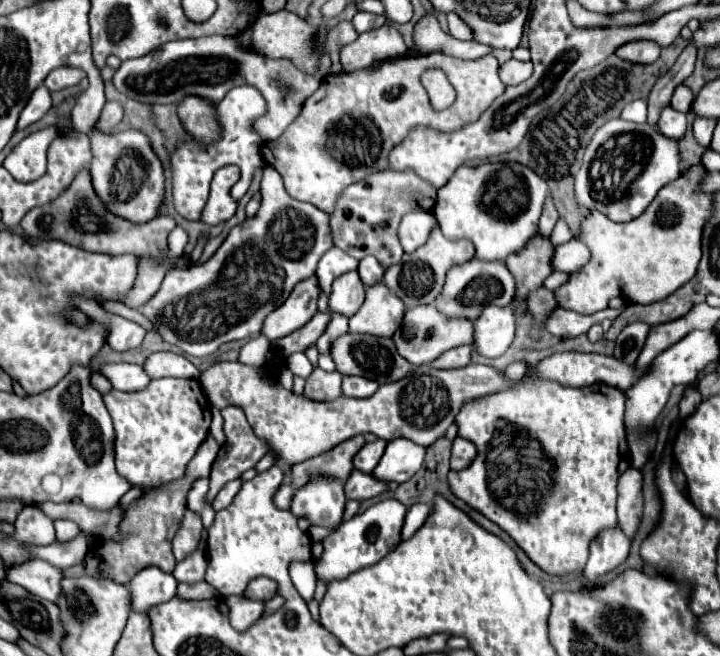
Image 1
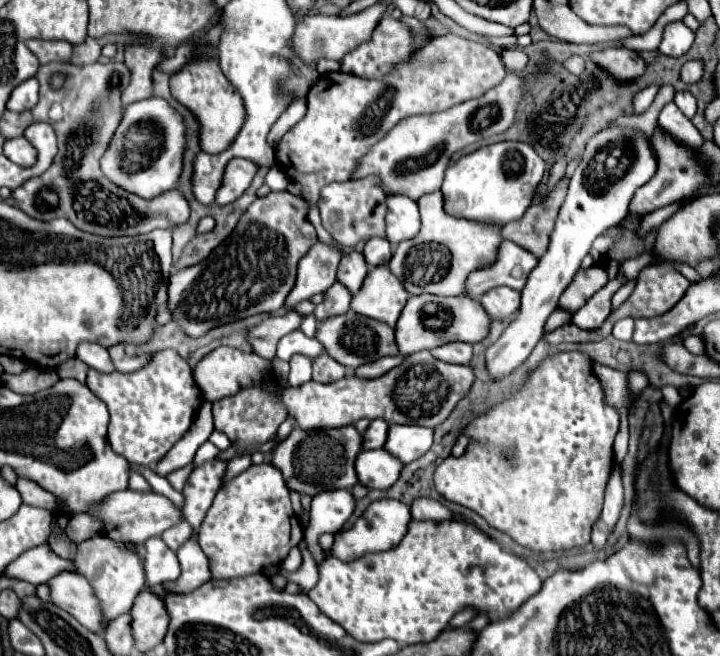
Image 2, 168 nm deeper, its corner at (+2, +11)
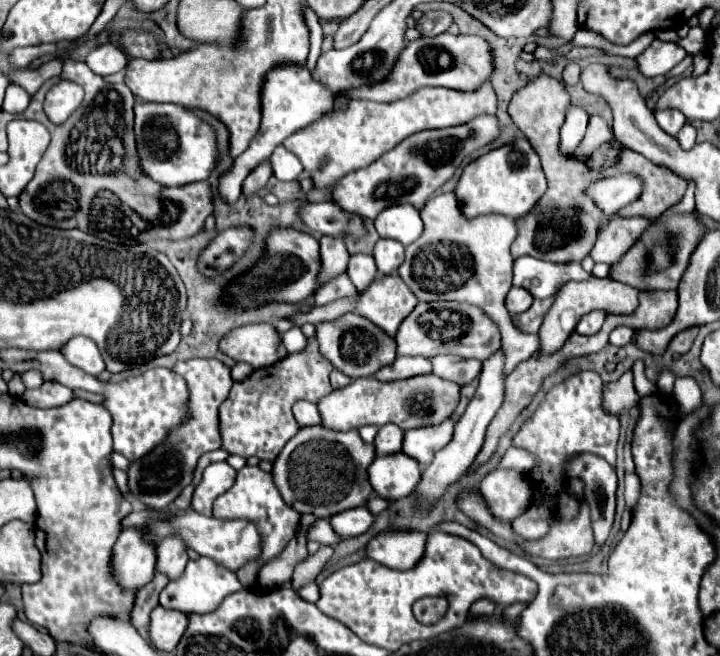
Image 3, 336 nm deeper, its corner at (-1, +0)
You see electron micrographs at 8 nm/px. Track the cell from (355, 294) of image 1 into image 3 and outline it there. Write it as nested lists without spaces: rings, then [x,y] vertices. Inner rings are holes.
[[[364,253],[352,255],[350,263],[348,263],[348,275],[350,275],[352,283],[356,285],[356,289],[364,291],[376,277],[376,263],[374,263],[372,255],[364,255]]]

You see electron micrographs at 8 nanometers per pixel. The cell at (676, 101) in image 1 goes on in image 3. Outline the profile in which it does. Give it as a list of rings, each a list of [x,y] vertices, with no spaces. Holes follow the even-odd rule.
[[[684,125],[680,129],[680,133],[676,135],[676,139],[678,139],[680,147],[684,147],[684,151],[688,151],[688,149],[692,149],[696,145],[696,129],[692,125]]]

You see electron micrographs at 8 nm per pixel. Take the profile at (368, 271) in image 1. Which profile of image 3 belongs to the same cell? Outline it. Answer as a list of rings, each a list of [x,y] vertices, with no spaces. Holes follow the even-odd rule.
[[[380,239],[374,247],[374,259],[380,273],[396,273],[396,269],[404,261],[404,245],[392,239]]]

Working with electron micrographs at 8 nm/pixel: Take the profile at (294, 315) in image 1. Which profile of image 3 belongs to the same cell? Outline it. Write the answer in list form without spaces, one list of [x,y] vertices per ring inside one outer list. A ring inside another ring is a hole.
[[[322,237],[320,239],[320,255],[322,255],[322,269],[320,269],[320,283],[328,283],[332,277],[340,275],[348,267],[348,249],[344,239],[340,237]]]

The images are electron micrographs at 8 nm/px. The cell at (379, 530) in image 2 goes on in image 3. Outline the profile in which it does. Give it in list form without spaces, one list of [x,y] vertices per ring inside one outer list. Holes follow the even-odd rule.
[[[390,531],[376,535],[366,547],[366,555],[392,569],[412,569],[424,555],[426,533]]]

